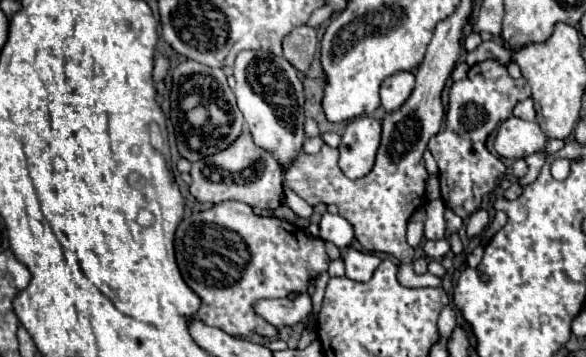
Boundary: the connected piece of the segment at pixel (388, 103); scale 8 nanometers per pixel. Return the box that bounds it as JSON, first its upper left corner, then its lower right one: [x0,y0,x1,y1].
[380,72,414,112]

